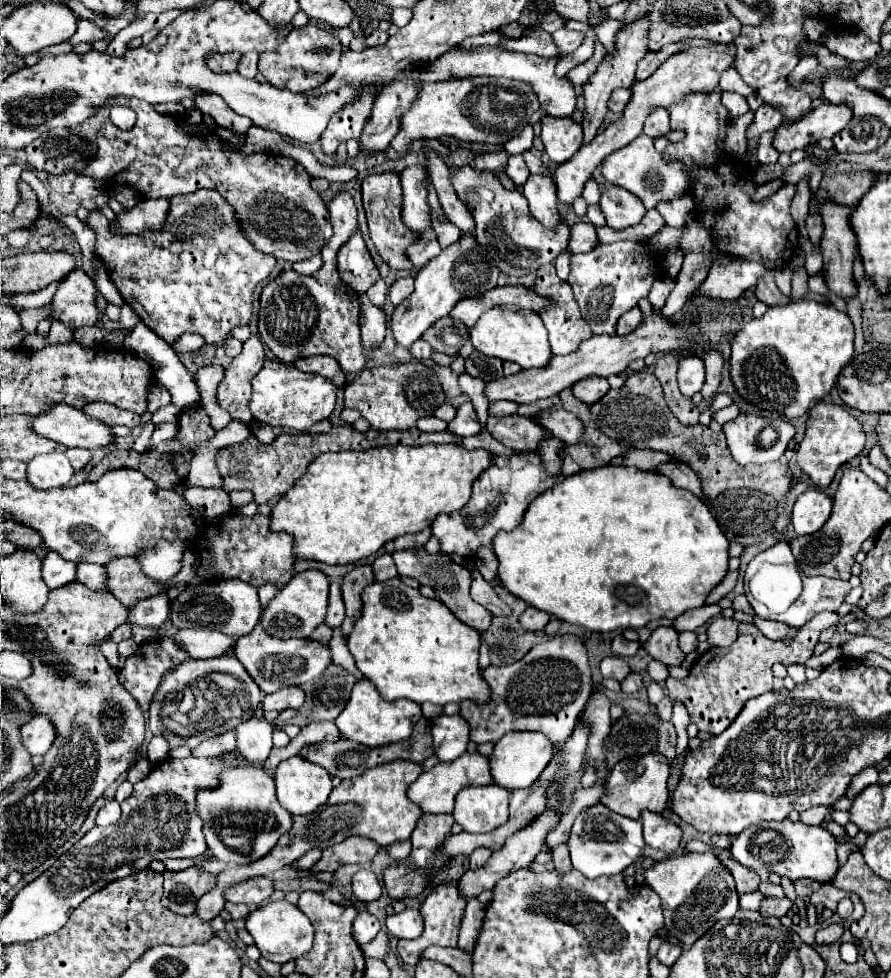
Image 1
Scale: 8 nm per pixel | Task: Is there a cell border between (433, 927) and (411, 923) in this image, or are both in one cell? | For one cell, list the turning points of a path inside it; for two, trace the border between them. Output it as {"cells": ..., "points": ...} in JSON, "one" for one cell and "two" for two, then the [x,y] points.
{"cells":"two","points":[[397,940],[417,939],[423,933],[424,922],[422,914],[420,913],[419,909]]}

